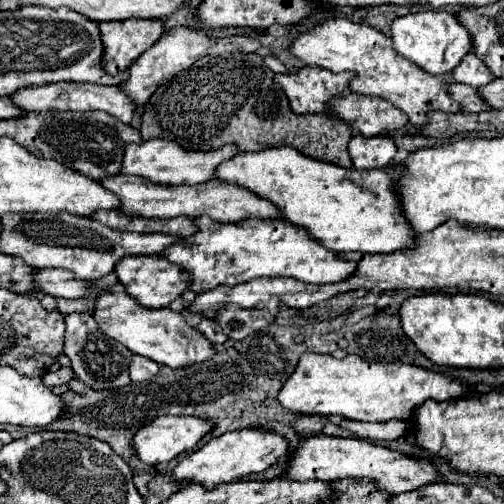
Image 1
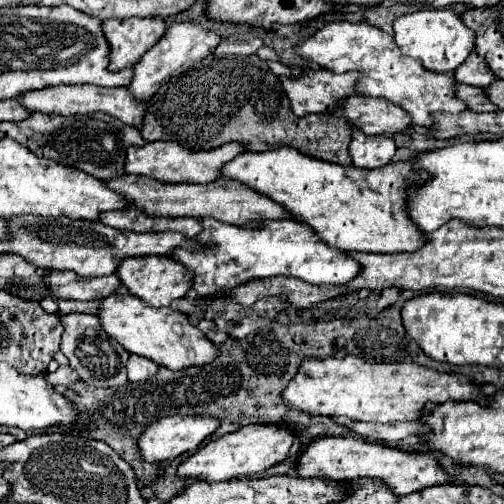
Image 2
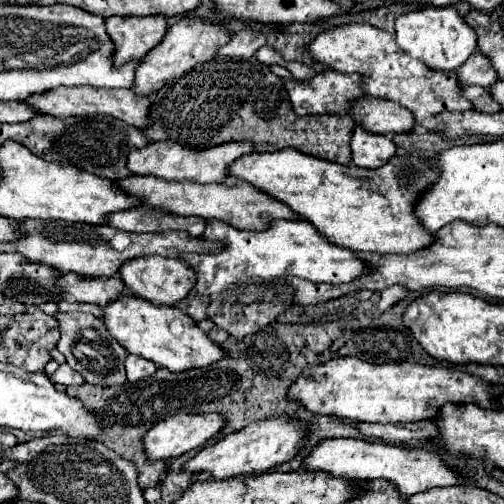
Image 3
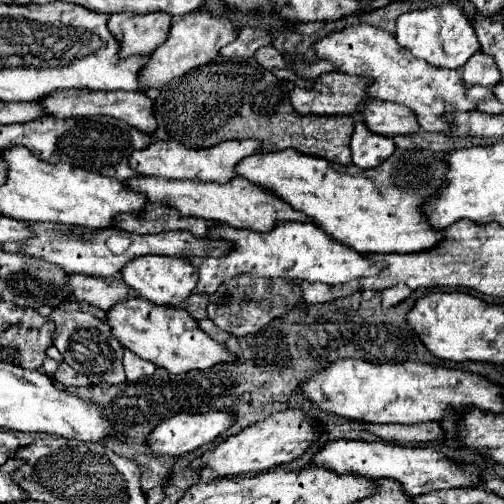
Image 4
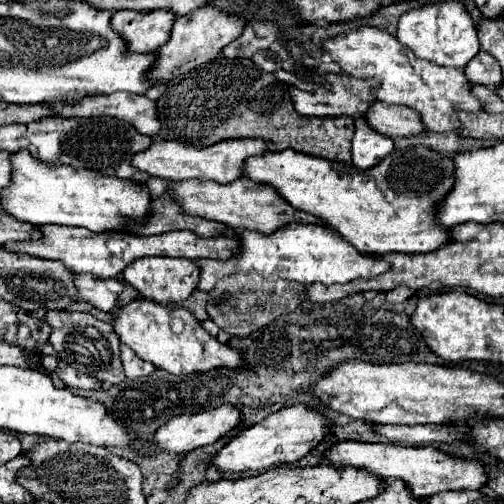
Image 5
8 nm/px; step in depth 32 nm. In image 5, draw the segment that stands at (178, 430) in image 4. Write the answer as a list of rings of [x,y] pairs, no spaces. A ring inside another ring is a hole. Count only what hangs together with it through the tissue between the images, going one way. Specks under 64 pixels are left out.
[[[222,404],[214,410],[206,410],[206,412],[198,412],[198,414],[184,414],[184,416],[176,416],[172,418],[168,424],[164,424],[162,428],[158,428],[158,432],[154,434],[154,446],[158,450],[166,450],[166,452],[192,452],[200,446],[208,446],[214,444],[216,440],[224,438],[228,432],[232,432],[238,424],[242,422],[242,414],[240,408],[236,408],[234,404]]]

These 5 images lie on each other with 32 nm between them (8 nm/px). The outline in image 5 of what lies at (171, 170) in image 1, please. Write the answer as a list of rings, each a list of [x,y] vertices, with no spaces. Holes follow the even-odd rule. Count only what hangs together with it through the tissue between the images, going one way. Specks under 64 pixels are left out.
[[[248,138],[248,140],[222,140],[218,144],[212,144],[208,148],[194,148],[194,146],[184,146],[176,142],[154,142],[148,150],[138,152],[132,160],[138,170],[148,172],[150,176],[166,178],[172,182],[182,182],[182,180],[214,180],[220,184],[234,182],[244,176],[244,162],[252,156],[262,156],[266,152],[266,142],[260,138]]]

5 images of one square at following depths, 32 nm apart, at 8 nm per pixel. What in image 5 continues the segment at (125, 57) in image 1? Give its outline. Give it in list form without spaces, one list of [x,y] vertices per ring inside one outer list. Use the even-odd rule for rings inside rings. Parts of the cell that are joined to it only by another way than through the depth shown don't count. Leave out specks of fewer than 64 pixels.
[[[118,10],[112,16],[112,26],[126,38],[132,52],[154,52],[170,40],[174,18],[170,10]]]

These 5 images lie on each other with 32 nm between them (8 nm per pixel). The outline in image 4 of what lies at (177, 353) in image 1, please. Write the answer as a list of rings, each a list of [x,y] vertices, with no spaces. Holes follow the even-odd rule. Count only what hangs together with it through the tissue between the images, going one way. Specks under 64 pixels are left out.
[[[134,298],[108,310],[108,324],[124,348],[132,350],[136,356],[152,362],[158,368],[166,368],[172,374],[206,370],[216,364],[230,364],[236,360],[236,354],[200,330],[198,322],[184,308],[158,306],[144,298]]]

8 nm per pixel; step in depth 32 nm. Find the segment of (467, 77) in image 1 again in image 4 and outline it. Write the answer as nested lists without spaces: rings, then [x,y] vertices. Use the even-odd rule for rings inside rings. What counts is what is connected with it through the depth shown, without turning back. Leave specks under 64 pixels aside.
[[[476,52],[476,56],[472,56],[472,60],[468,60],[468,64],[464,64],[462,74],[464,74],[466,86],[480,84],[480,86],[492,88],[502,80],[494,58],[484,52]]]

